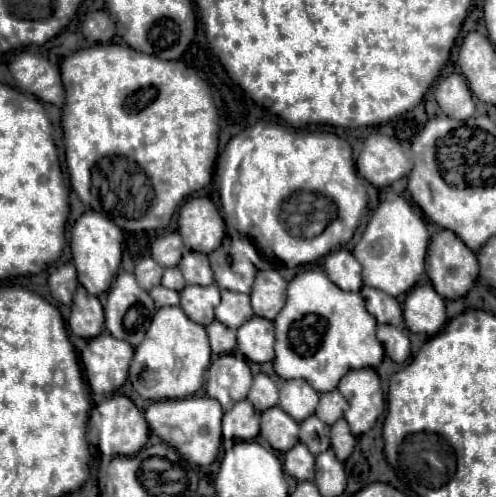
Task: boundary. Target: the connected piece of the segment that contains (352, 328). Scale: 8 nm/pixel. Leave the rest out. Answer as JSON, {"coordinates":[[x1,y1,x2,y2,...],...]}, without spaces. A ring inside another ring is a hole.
{"coordinates":[[320,269,302,271,286,291,286,305,274,319,274,371,282,379,306,379,318,393,334,391,350,369,378,367,384,347,376,339,376,319,366,311,360,293,340,291]]}

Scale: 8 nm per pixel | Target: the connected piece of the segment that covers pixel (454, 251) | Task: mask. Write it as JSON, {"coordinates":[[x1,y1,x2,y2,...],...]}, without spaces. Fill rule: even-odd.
{"coordinates":[[440,229,438,233,432,235,428,255,426,255,426,273,434,285,434,289,444,297,444,299,460,299,468,293,468,289,473,287,479,275,478,259,464,243,462,239,448,231]]}

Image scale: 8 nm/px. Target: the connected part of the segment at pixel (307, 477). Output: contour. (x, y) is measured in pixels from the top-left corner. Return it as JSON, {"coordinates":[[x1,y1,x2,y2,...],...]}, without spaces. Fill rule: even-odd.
{"coordinates":[[296,443,284,455,284,471,298,481,314,481,314,455,304,443]]}

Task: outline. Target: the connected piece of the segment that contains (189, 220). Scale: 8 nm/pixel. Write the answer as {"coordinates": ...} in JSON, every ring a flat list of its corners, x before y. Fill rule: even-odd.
{"coordinates":[[194,197,178,213,178,231,188,249,208,255,222,243,224,221,208,197]]}

